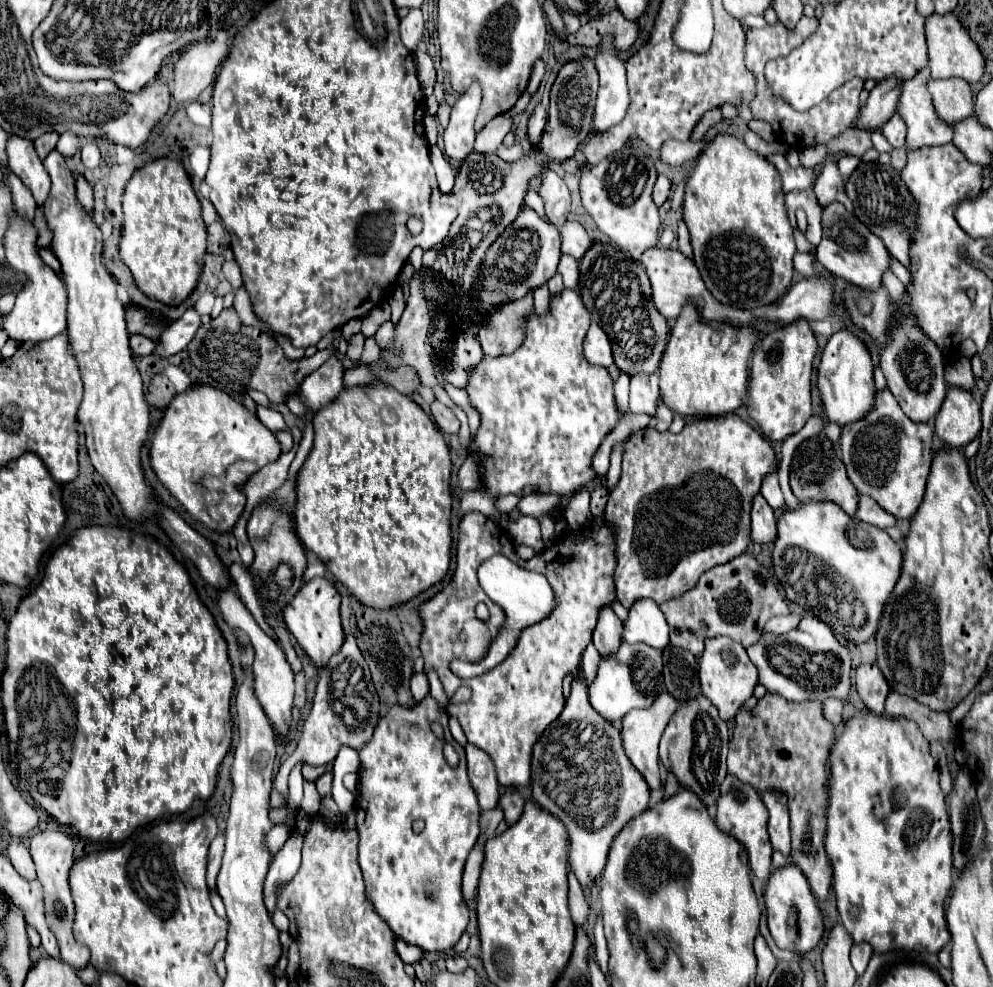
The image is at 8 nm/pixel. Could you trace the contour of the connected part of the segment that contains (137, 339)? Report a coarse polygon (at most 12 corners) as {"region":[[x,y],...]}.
{"region":[[135,334],[129,338],[129,348],[137,356],[149,356],[155,342]]}

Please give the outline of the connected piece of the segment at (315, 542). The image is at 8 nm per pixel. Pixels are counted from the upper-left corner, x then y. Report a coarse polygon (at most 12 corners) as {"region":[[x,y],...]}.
{"region":[[385,382],[313,418],[301,542],[365,606],[439,584],[451,456]]}

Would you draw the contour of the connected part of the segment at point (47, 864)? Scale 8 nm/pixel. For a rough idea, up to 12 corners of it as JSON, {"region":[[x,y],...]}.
{"region":[[55,830],[31,838],[31,858],[45,890],[47,924],[61,960],[87,966],[73,938],[69,888],[73,840]]}

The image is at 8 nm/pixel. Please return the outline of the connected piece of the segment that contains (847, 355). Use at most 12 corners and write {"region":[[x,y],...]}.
{"region":[[849,330],[821,350],[817,390],[841,428],[875,406],[867,346]]}

